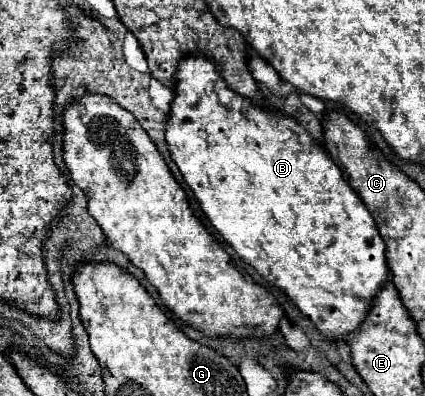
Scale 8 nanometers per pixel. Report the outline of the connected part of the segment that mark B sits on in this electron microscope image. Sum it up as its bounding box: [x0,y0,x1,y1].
[166,57,390,343]

